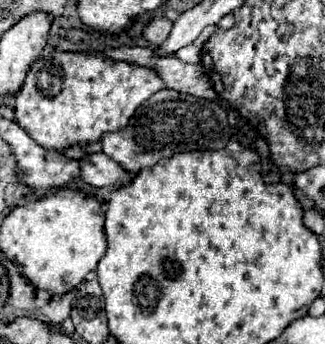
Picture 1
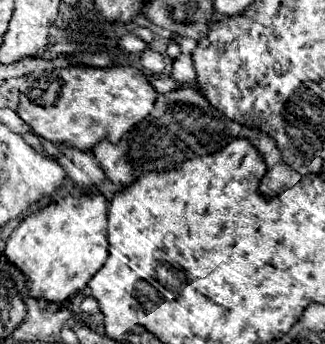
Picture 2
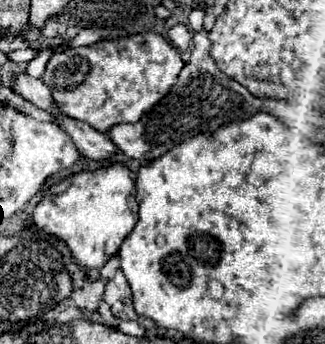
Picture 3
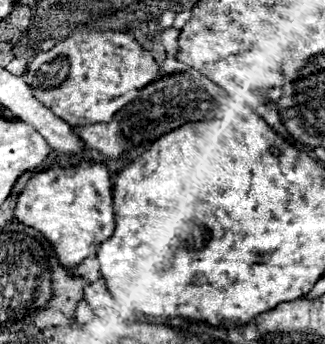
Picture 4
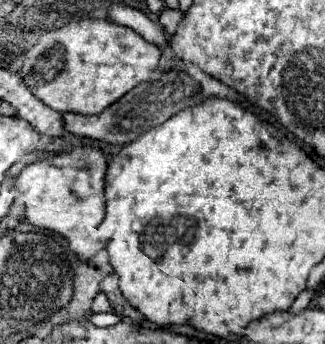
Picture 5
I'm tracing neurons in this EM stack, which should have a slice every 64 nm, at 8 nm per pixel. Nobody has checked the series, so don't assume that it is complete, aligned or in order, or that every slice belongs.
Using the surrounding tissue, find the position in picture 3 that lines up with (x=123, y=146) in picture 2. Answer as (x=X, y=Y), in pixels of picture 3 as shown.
(x=144, y=127)

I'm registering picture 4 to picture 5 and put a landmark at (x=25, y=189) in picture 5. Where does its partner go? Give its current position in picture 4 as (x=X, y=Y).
(x=33, y=195)

